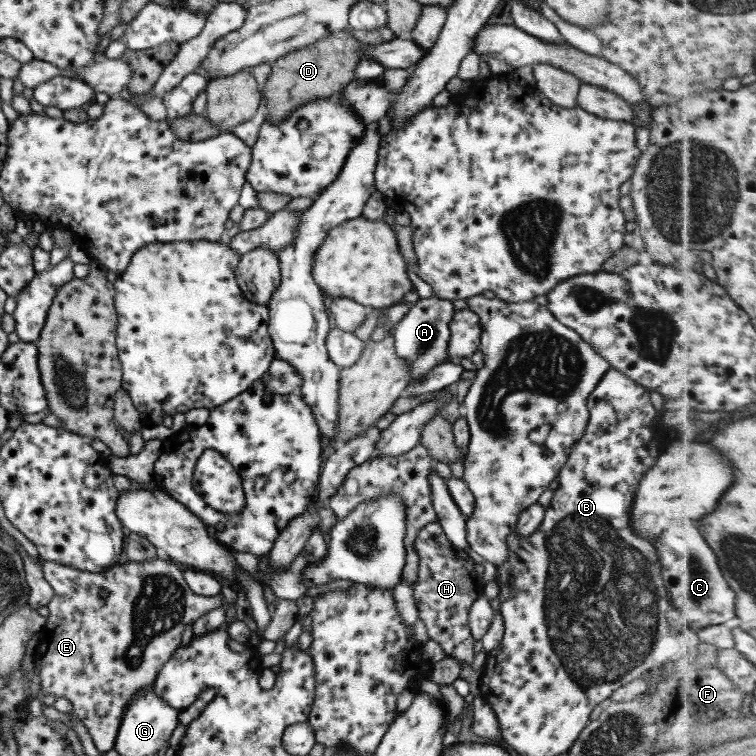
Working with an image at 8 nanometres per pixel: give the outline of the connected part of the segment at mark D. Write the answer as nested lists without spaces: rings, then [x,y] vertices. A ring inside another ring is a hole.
[[[341,30],[329,33],[312,45],[284,54],[270,62],[270,73],[262,89],[267,110],[264,120],[281,122],[305,102],[339,94],[355,78],[355,65],[360,60],[360,45],[353,36]]]

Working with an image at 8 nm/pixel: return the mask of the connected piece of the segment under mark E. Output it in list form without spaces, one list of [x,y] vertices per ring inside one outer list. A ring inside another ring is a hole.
[[[122,557],[121,561],[99,573],[51,561],[42,561],[40,567],[45,582],[53,592],[46,604],[49,613],[40,628],[40,640],[35,646],[41,694],[67,699],[73,709],[72,715],[81,721],[97,751],[109,751],[113,748],[125,706],[135,696],[139,697],[152,688],[157,673],[180,644],[185,626],[217,606],[227,608],[229,605],[220,592],[213,596],[193,594],[181,570],[169,558],[161,560],[155,557],[135,564]],[[101,590],[105,592],[105,598],[99,596]]]

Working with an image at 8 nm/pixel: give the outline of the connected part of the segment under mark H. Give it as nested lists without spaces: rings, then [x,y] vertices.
[[[429,522],[417,531],[412,546],[418,556],[418,568],[415,582],[409,585],[413,589],[417,616],[423,622],[429,640],[435,640],[445,656],[470,665],[474,657],[474,640],[467,626],[468,610],[473,601],[482,596],[480,577],[474,571],[474,562],[465,550],[458,549],[445,538],[438,522]]]

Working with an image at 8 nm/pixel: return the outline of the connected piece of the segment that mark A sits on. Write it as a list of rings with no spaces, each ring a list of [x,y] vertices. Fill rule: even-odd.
[[[431,296],[426,299],[415,297],[410,299],[410,308],[403,317],[392,326],[393,348],[397,358],[405,360],[409,366],[409,383],[421,380],[421,376],[431,370],[433,366],[441,364],[447,356],[447,342],[449,340],[448,324],[454,311],[449,300],[441,300]]]

